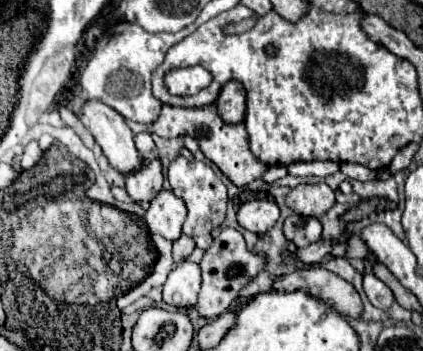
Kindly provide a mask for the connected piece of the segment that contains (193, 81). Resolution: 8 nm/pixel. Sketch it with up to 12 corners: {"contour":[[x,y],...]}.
{"contour":[[201,66],[173,70],[165,76],[171,94],[197,94],[213,76]]}

